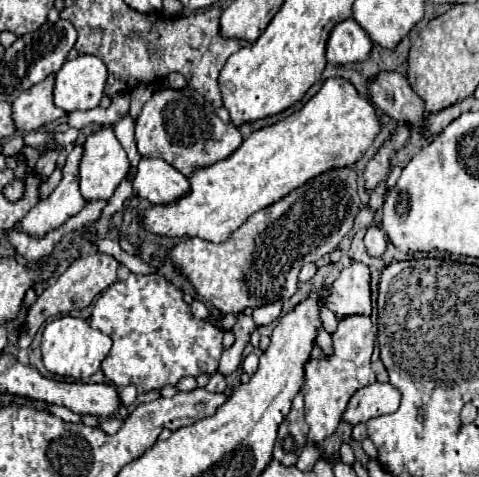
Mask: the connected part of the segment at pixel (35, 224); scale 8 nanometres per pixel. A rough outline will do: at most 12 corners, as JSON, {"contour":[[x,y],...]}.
{"contour":[[82,145],[62,167],[54,193],[20,221],[28,235],[46,235],[86,205],[76,175]]}

